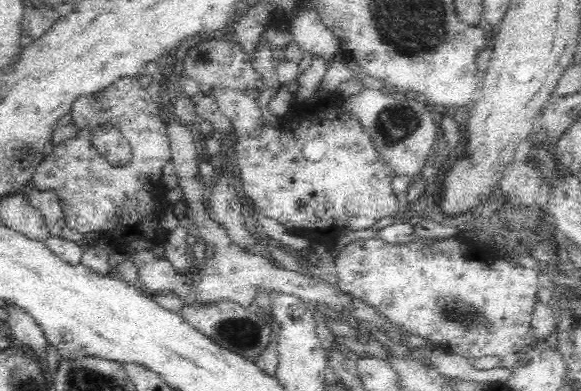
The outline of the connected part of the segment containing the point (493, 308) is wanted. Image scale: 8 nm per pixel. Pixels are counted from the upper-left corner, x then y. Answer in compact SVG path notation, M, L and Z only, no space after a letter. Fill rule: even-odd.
M379 237L356 240L335 258L339 277L336 286L374 308L393 325L420 334L420 337L442 345L443 349L456 355L474 359L483 355L514 354L520 351L532 331L531 312L543 276L501 259L486 259L475 251L469 245L460 244L455 237L430 244L416 239L406 245L391 244Z

